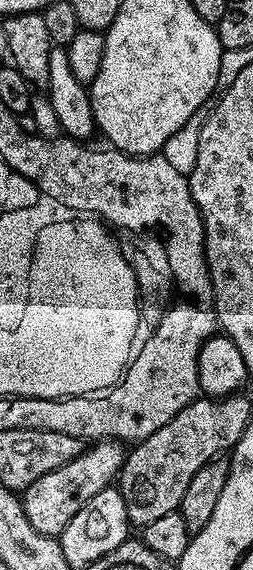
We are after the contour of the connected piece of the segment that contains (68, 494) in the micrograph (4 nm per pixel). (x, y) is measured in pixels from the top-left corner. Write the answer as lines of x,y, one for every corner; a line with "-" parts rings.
101,442
63,469
56,470
42,480
36,481
31,488
23,492
21,501
31,528
41,536
59,538
64,535
74,515
90,499
110,487
120,475
127,461
127,452
117,442

